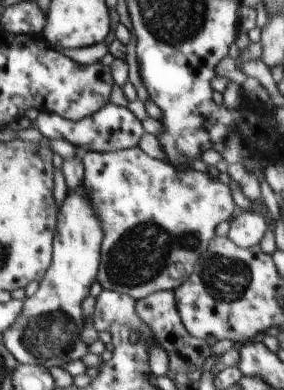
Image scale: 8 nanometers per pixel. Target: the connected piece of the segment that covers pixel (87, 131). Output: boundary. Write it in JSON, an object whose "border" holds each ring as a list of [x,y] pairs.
{"border":[[[111,103],[103,106],[94,114],[77,121],[66,120],[57,114],[38,112],[35,125],[42,136],[49,140],[67,140],[74,145],[79,152],[112,152],[125,148],[137,146],[139,137],[143,135],[141,122],[137,120],[125,107],[116,106]]]}

